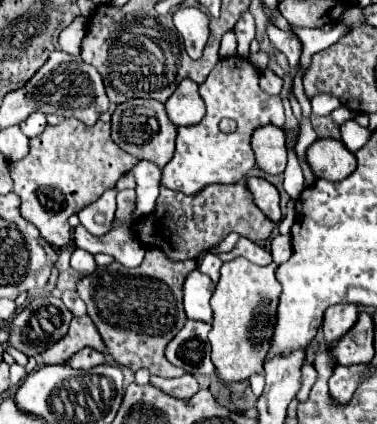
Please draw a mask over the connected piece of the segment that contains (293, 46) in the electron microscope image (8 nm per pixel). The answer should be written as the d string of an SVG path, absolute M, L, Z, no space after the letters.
M269 24L267 28L267 34L271 38L271 42L275 44L275 48L279 48L287 58L289 58L289 64L291 66L297 66L299 64L299 58L301 58L301 40L297 38L297 34L293 32L283 32L279 28L275 28L273 24Z

